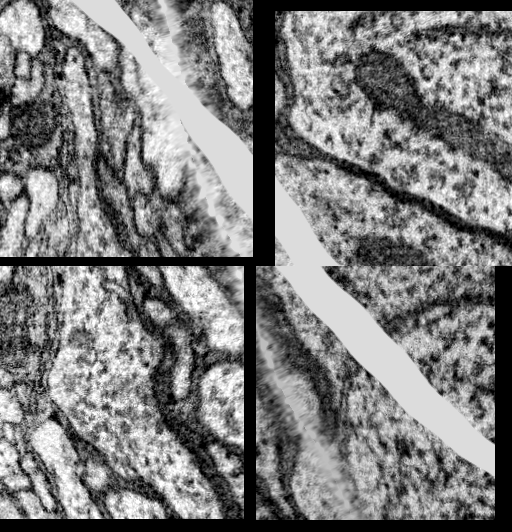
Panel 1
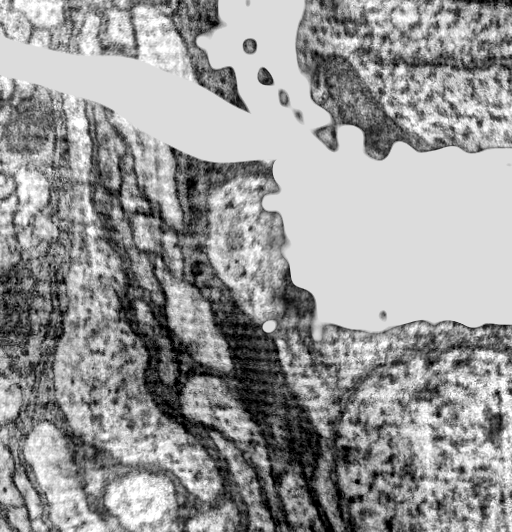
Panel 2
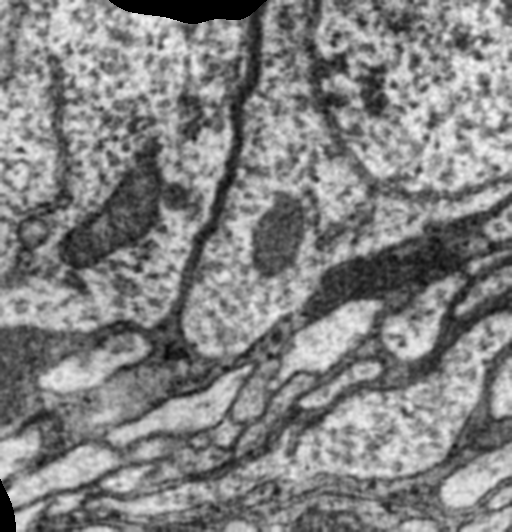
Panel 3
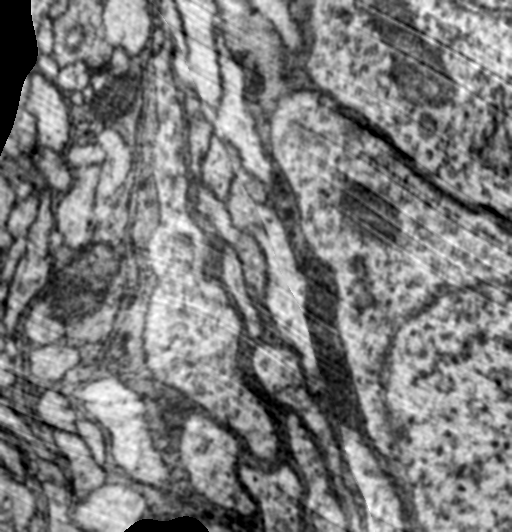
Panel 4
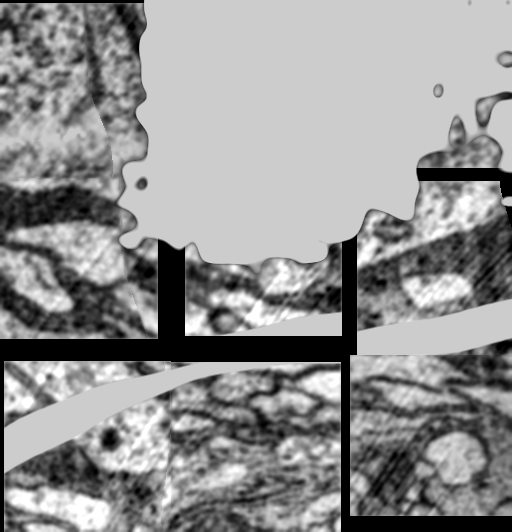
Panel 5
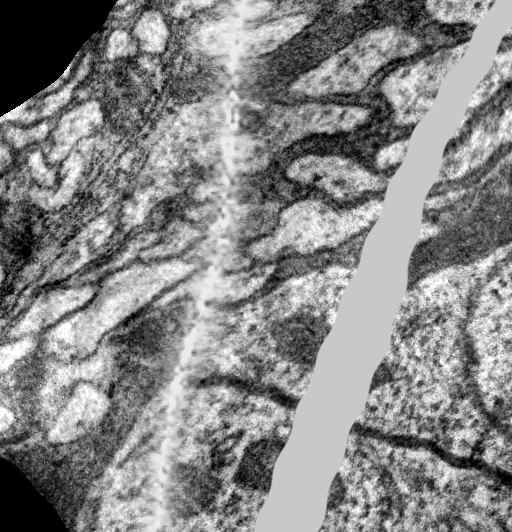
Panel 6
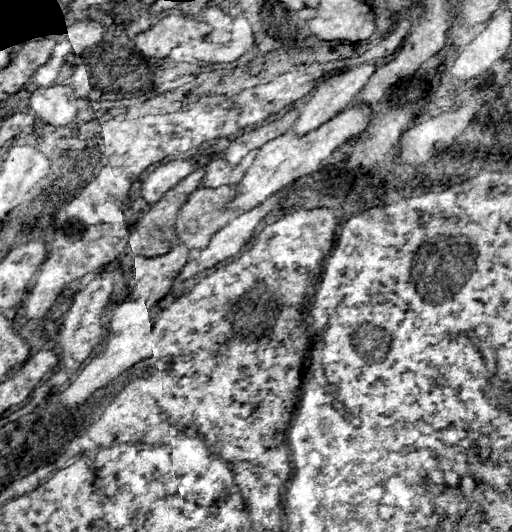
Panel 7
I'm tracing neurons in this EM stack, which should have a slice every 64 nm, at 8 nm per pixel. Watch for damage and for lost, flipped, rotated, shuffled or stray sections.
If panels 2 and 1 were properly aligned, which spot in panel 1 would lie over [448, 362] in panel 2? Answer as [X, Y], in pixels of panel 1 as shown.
[467, 314]

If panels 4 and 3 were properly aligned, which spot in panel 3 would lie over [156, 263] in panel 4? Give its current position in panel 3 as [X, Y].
[311, 476]

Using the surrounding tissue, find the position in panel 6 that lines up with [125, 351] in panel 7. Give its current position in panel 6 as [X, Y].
[343, 221]

